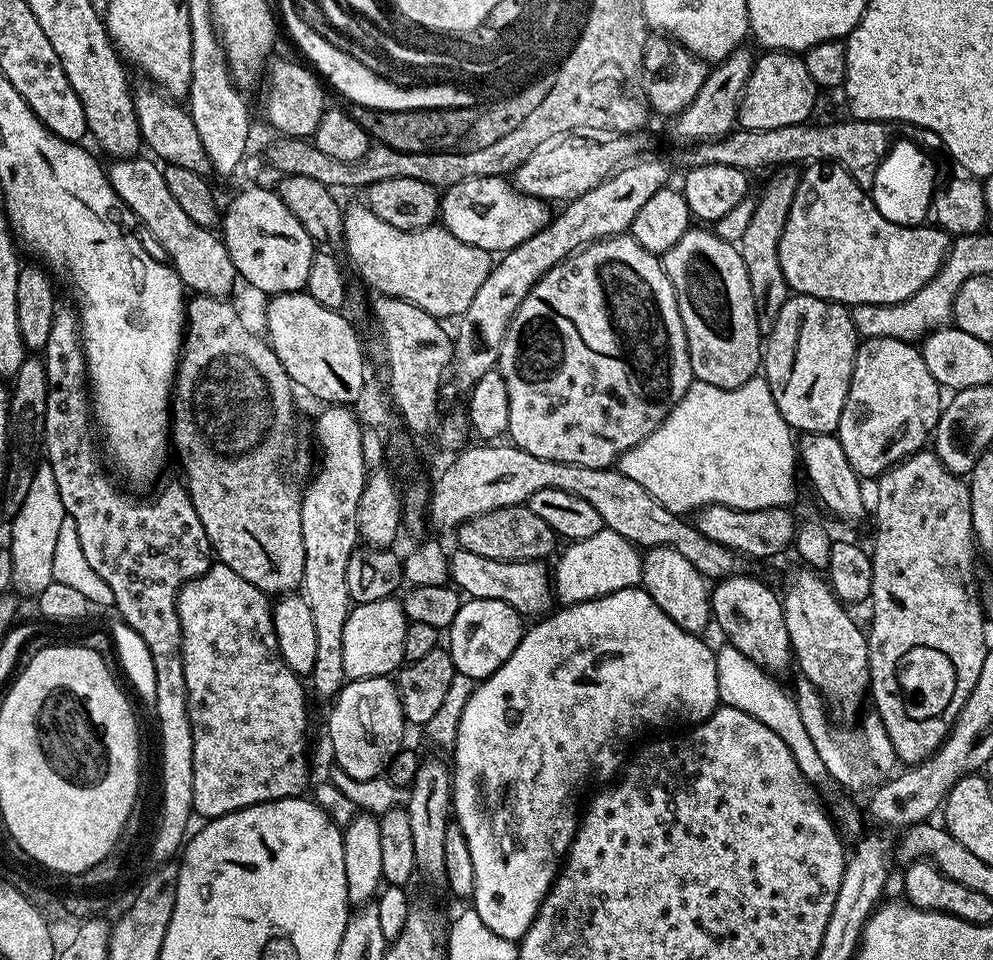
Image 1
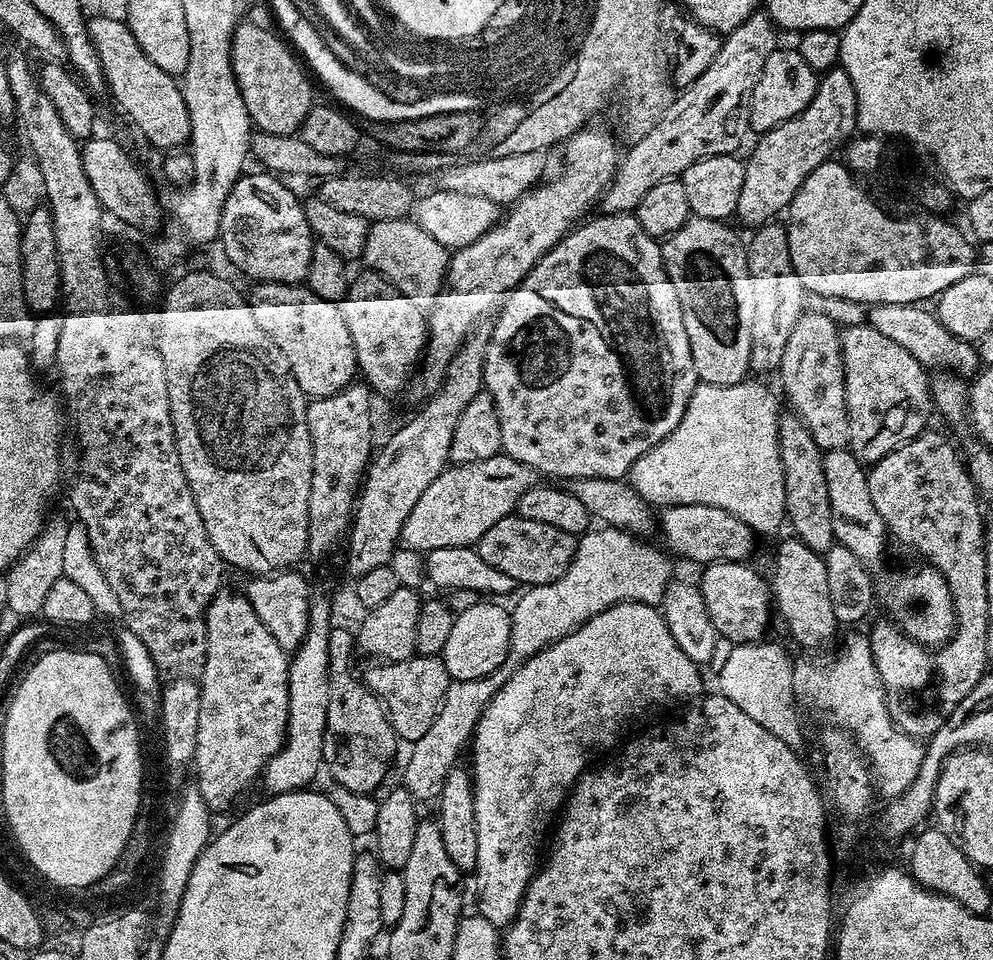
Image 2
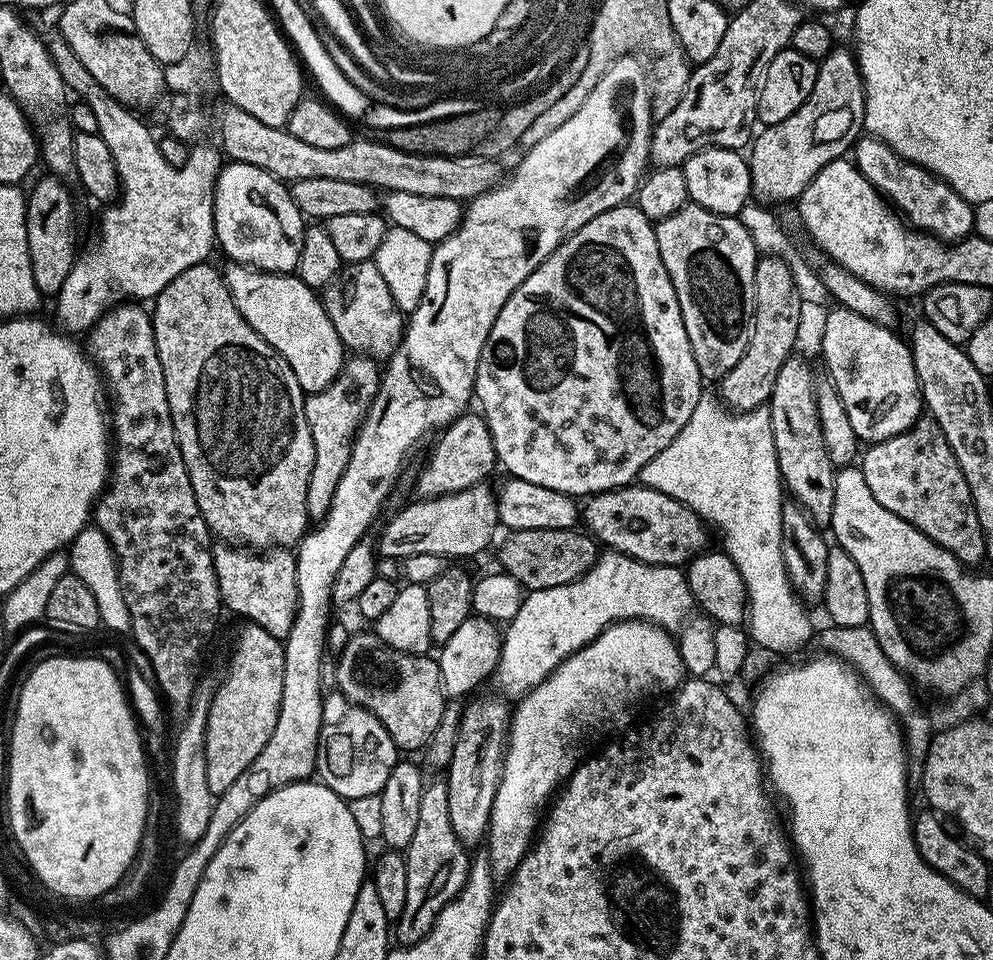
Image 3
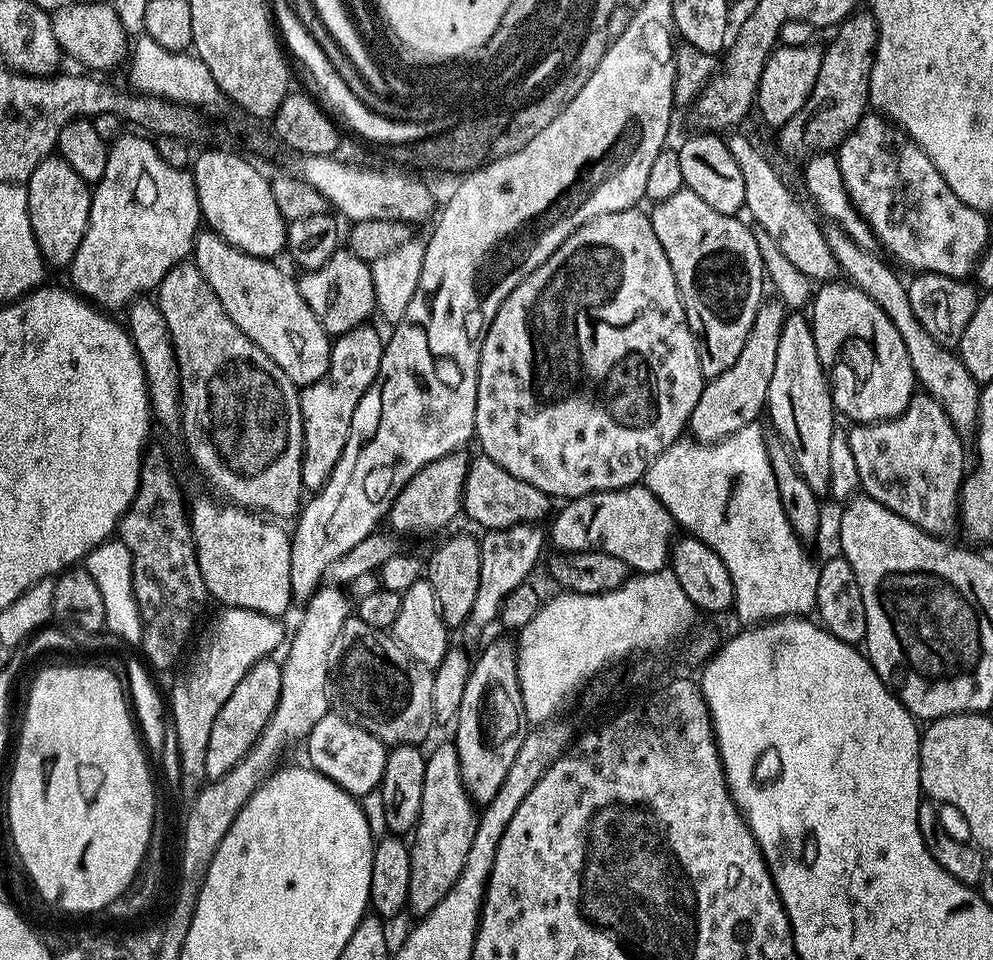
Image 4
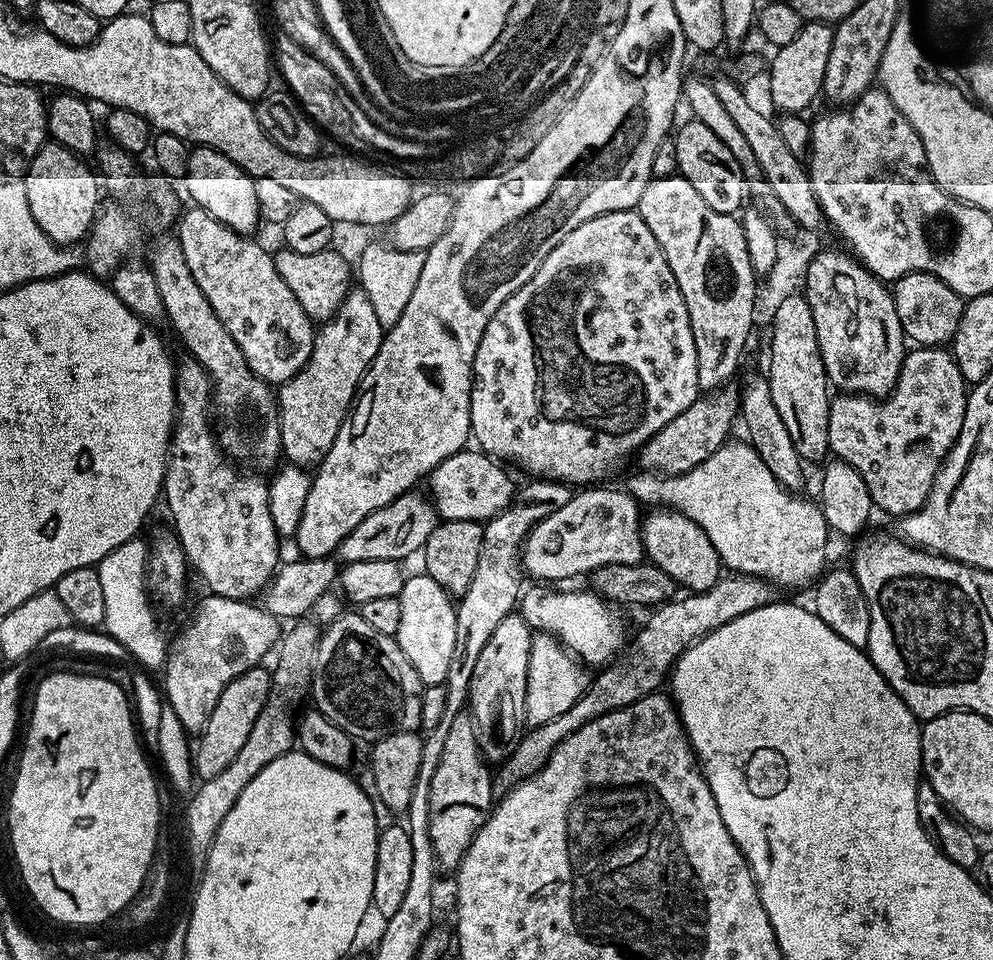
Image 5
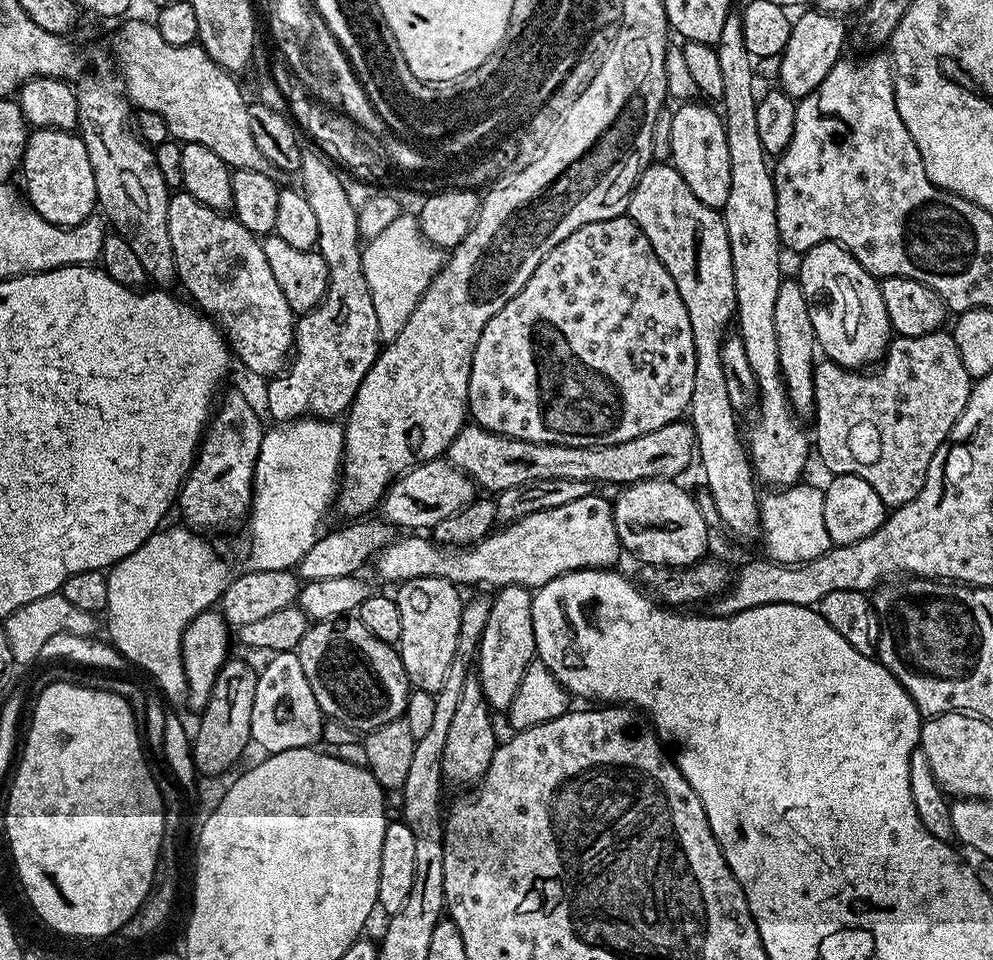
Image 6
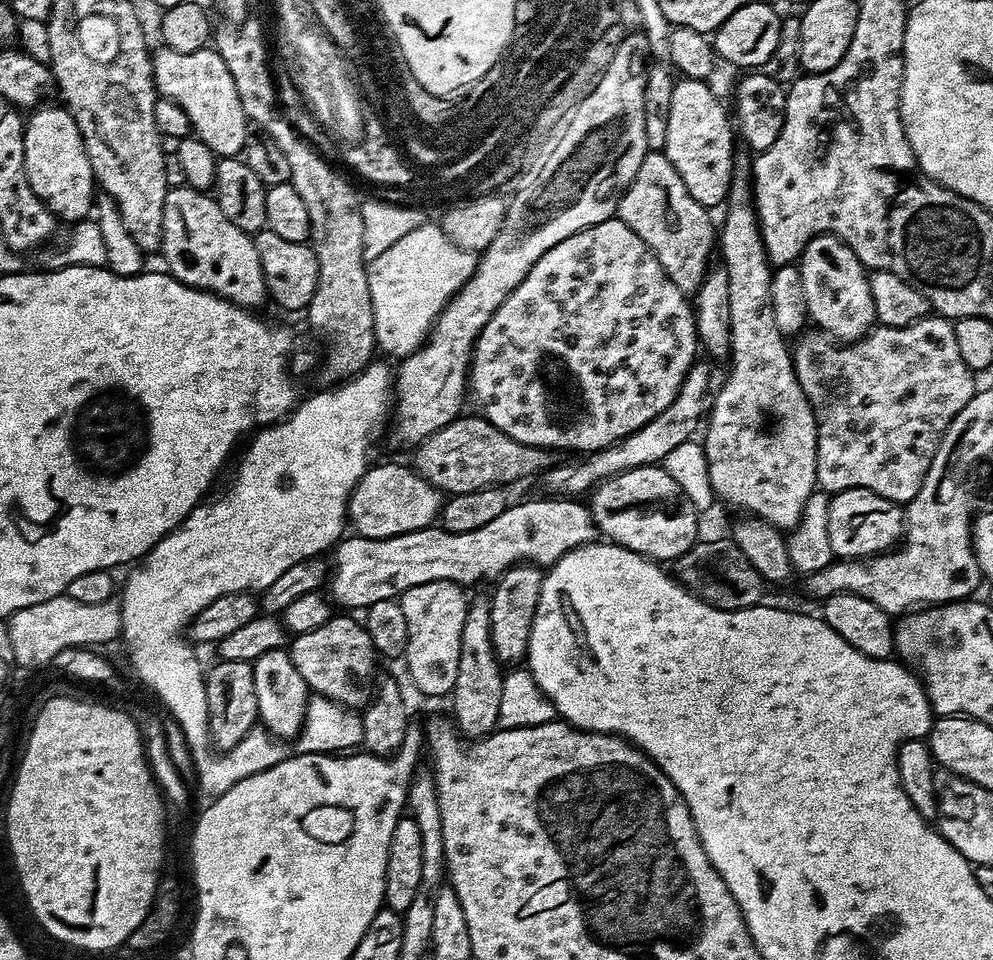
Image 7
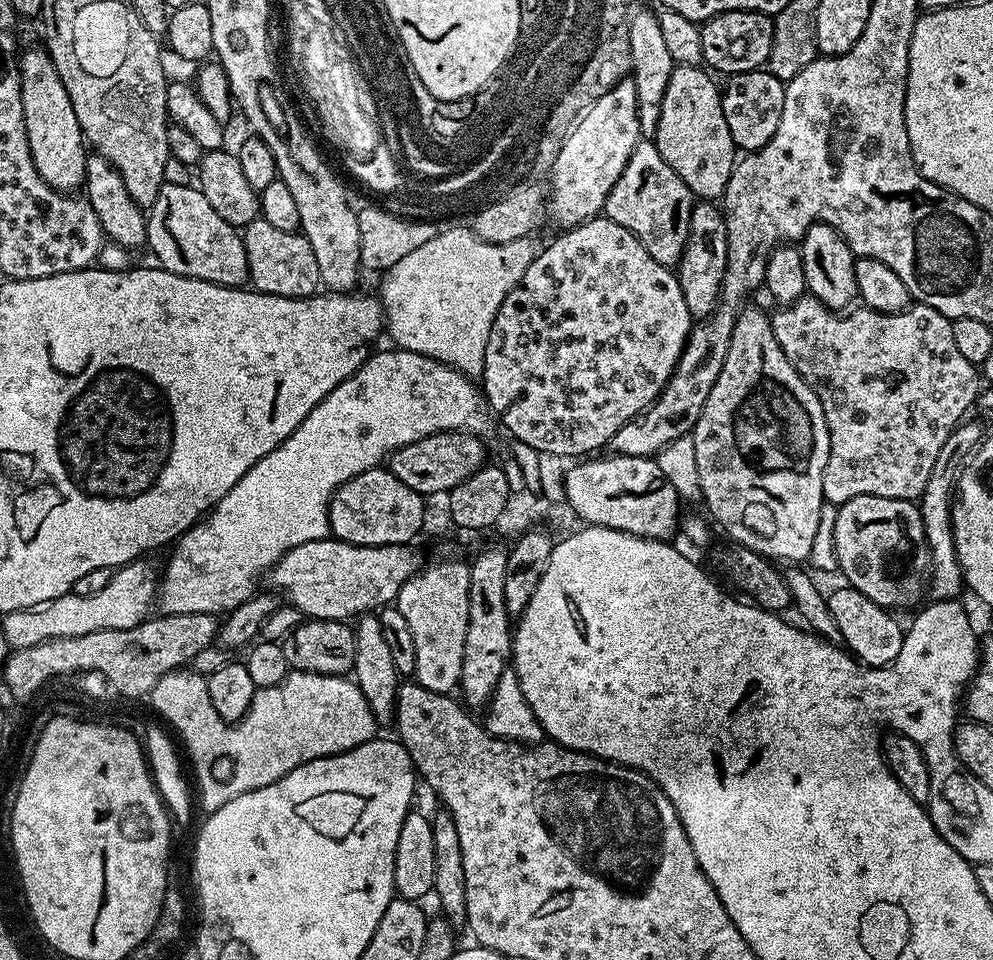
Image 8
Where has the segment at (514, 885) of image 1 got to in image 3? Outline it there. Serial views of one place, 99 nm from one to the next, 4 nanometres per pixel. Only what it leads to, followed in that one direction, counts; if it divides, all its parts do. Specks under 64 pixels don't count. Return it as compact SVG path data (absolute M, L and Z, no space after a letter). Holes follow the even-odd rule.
M620 620L601 632L586 647L567 656L545 680L535 684L526 695L520 697L511 709L504 769L500 775L498 794L494 798L486 837L486 855L490 858L493 877L511 877L517 866L524 861L524 855L531 849L534 837L541 827L542 813L549 807L561 785L585 759L589 751L587 748L595 740L603 741L607 732L616 734L627 729L633 723L632 715L635 714L636 707L643 700L648 700L659 692L671 694L684 683L686 671L683 660L677 641L671 636L673 635L667 629L660 628L657 624L648 624L645 620Z

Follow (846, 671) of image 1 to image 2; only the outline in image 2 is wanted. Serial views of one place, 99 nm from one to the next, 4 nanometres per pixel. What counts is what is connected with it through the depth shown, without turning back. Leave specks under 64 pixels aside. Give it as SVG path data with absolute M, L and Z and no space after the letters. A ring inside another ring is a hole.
M795 538L784 540L776 548L776 561L772 564L770 591L774 597L775 611L784 618L788 632L804 648L820 648L835 632L838 625L834 618L834 605L830 603L830 585L826 579L826 562L821 553L810 550L806 542Z

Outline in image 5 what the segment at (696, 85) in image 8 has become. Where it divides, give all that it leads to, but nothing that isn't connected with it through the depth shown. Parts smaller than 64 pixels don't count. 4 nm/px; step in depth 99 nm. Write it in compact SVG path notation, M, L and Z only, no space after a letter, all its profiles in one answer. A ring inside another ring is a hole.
M695 118L689 119L689 124L679 128L680 125L674 132L679 175L686 177L690 186L694 186L698 194L702 194L702 202L706 202L710 210L718 210L727 216L739 213L745 207L743 204L744 196L746 197L746 181L744 170L734 158L734 154L730 154L730 150L726 150L726 146L718 142L714 130L702 126L702 122Z

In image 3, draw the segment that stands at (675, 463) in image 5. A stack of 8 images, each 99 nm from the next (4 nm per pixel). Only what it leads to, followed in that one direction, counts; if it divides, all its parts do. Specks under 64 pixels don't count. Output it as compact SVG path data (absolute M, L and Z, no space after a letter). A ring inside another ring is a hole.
M761 255L754 270L756 309L752 319L752 337L735 366L718 382L718 396L733 412L749 412L771 401L778 370L793 355L796 335L800 332L802 303L788 263L779 256Z

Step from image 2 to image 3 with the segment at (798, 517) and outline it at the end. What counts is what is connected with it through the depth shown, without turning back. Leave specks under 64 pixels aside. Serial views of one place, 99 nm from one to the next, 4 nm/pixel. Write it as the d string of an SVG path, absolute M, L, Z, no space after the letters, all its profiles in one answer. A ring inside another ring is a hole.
M793 354L782 370L778 370L778 382L774 382L770 407L783 487L787 495L802 506L813 524L824 530L831 525L834 514L834 478L837 469L830 462L830 454L826 454L826 442L822 442L822 426L816 405L817 391L817 385L812 385L811 366L799 354Z

